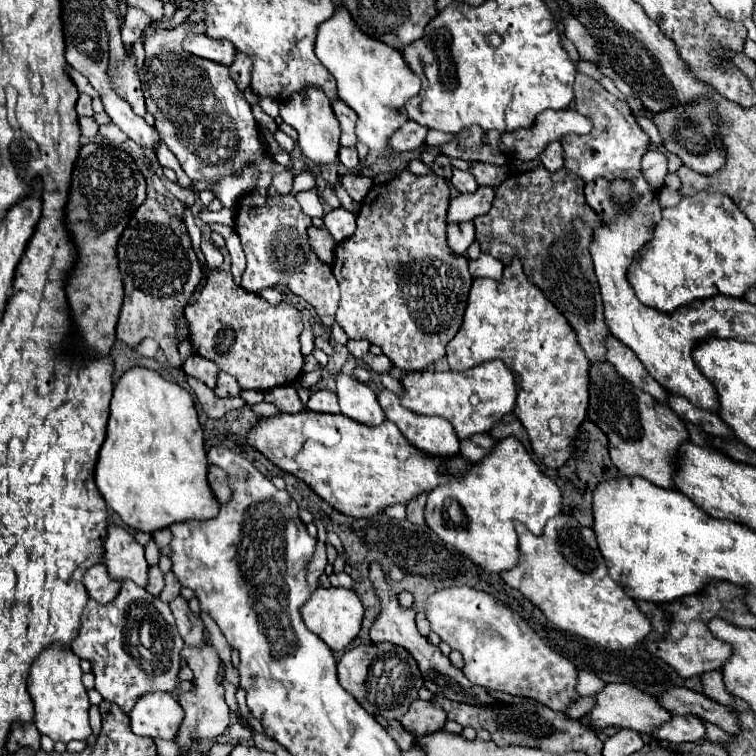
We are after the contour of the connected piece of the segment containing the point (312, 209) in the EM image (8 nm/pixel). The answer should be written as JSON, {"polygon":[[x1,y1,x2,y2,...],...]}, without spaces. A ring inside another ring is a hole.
{"polygon":[[317,186,310,190,297,193,296,199,302,211,312,219,324,217,325,213]]}

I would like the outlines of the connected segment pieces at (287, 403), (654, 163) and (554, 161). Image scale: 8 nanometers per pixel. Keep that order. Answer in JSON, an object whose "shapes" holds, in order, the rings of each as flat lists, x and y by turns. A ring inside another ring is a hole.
{"shapes":[[[290,385,276,387,268,393,264,393,264,401,278,405,284,413,300,413,302,411,302,403,298,399,298,393]],[[648,151,642,157,642,167,640,167,644,179,648,181,648,185,658,191,664,185,664,177,668,173,666,169,666,155,660,151]],[[558,141,550,143,544,153,540,155,542,159,542,165,548,169,548,171,558,171,564,167,564,153,562,153,562,145]]]}

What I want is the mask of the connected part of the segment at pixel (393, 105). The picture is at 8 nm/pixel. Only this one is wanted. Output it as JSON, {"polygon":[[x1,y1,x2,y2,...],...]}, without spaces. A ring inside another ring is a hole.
{"polygon":[[340,7,328,21,324,21,318,27,318,37,316,37,316,57,320,59,320,63,334,75,336,83,338,83,338,95,340,99,356,111,358,115,358,123,356,123,356,135,358,139,370,149,376,151,384,157,396,157,400,153,396,153,390,147,390,137,408,121,406,117,406,101,414,95,418,95,420,91,420,79,416,77,416,73,406,65,406,61,402,59,400,51,390,49,388,45,374,41,370,37,366,37,352,21,352,15]]}

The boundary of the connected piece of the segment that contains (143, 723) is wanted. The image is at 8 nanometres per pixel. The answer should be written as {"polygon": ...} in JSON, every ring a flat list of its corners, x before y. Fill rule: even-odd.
{"polygon":[[162,691,146,693,142,695,134,709,128,713,130,727,136,735,142,737,162,737,162,739,174,739,184,711,180,703,170,695]]}

